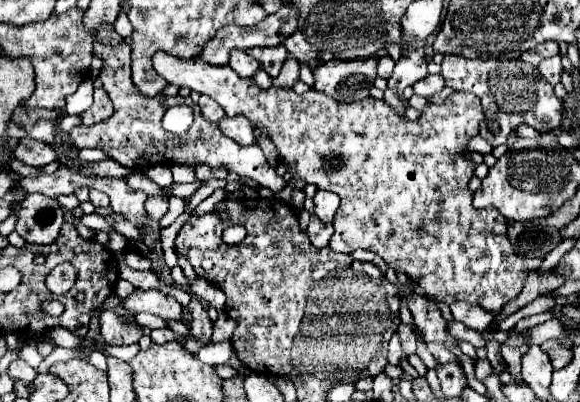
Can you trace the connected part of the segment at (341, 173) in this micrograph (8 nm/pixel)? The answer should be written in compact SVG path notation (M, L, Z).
M158 51L152 57L152 65L168 83L210 95L224 107L226 115L246 115L262 135L274 141L282 161L294 177L342 197L332 221L334 234L330 247L334 251L352 253L356 249L368 249L378 253L392 269L406 273L416 285L420 285L426 297L436 299L436 303L452 305L454 301L468 301L498 313L522 291L526 275L534 263L512 251L506 235L508 221L494 207L492 211L476 209L472 205L474 193L468 189L468 181L474 177L474 163L460 153L466 151L468 139L478 135L478 127L484 121L480 99L474 93L452 93L440 105L428 103L420 121L408 121L400 119L386 101L374 97L354 103L338 103L314 89L304 95L277 87L264 91L256 87L252 79L238 77L228 65L210 65L202 61L202 57L180 59Z

